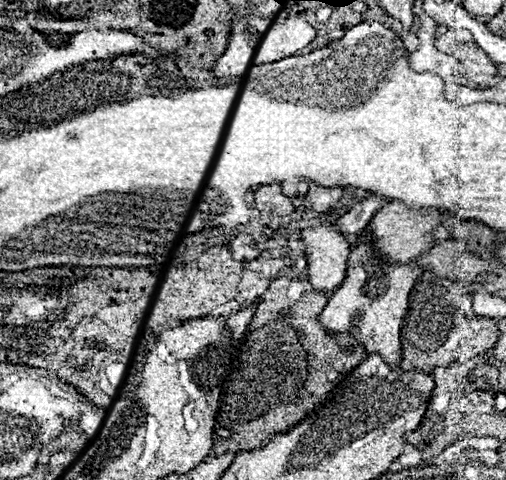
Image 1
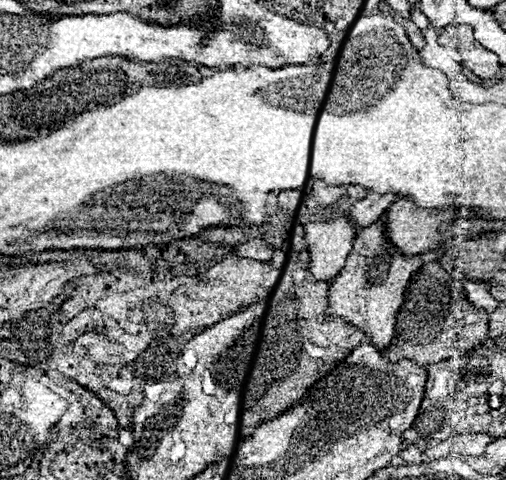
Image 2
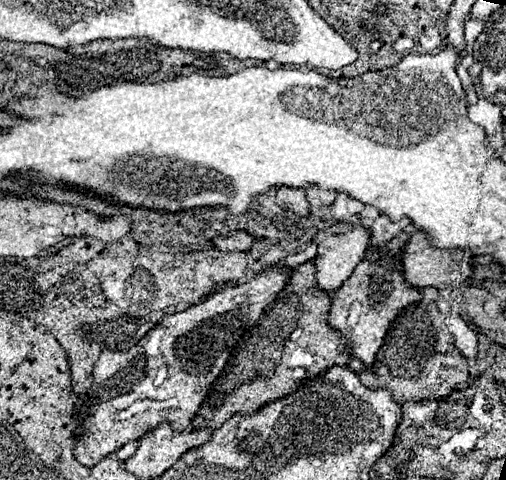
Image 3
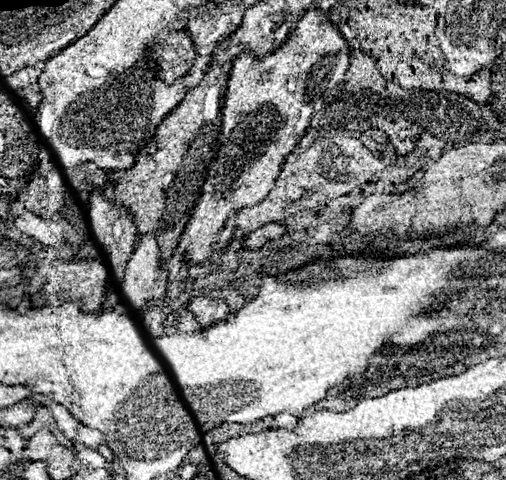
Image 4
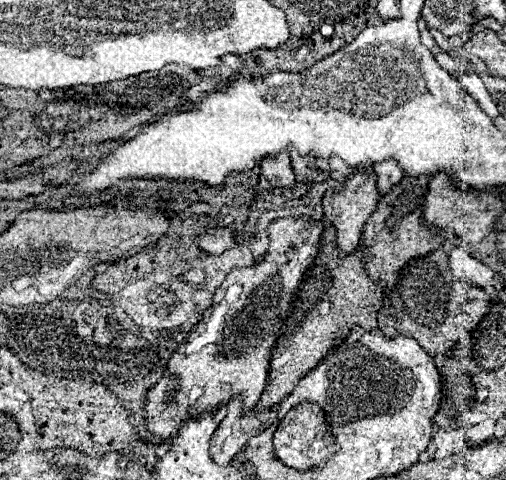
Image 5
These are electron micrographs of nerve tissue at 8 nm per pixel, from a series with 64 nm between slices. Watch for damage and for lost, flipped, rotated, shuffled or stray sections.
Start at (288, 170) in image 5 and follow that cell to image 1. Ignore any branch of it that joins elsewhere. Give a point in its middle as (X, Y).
(269, 198)

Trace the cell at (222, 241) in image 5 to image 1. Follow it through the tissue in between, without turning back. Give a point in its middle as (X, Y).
(243, 249)

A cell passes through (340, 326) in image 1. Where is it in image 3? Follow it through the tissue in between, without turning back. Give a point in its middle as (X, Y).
(364, 307)

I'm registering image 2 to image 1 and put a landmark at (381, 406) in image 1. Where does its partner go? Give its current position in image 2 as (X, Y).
(375, 405)

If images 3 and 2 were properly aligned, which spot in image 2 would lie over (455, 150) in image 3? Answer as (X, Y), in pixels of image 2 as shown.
(423, 101)

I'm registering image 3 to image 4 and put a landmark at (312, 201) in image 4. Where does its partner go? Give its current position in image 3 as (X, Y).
(175, 253)

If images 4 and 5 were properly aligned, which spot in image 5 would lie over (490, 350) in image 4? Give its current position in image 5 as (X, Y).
(28, 103)

